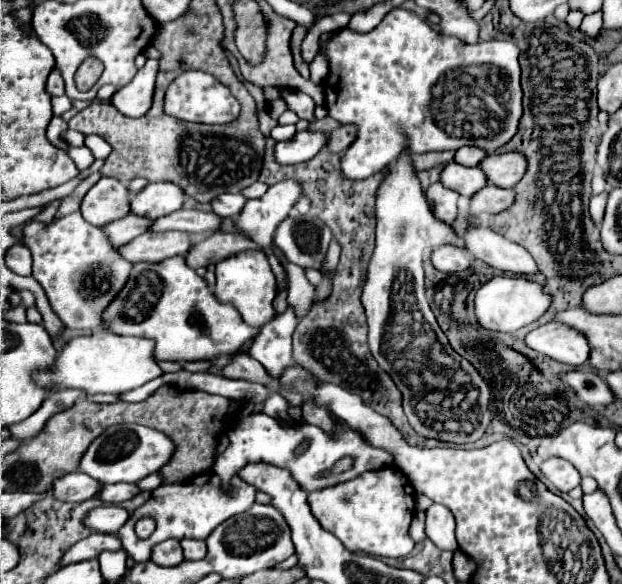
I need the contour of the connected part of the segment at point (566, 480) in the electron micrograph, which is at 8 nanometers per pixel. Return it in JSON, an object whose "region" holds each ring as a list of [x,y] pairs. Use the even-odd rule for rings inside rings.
{"region":[[[551,457],[551,459],[543,461],[541,471],[561,493],[569,493],[573,487],[577,487],[581,483],[579,471],[561,457]]]}

